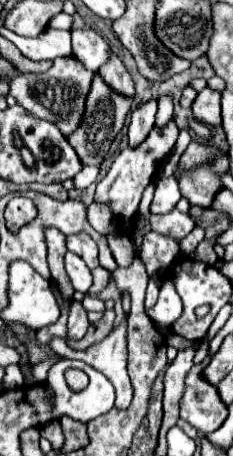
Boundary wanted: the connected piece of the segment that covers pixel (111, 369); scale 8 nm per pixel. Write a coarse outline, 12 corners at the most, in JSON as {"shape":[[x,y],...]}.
{"shape":[[122,323],[100,343],[74,351],[66,339],[52,337],[48,347],[102,371],[116,389],[116,407],[132,401],[128,343]]}

